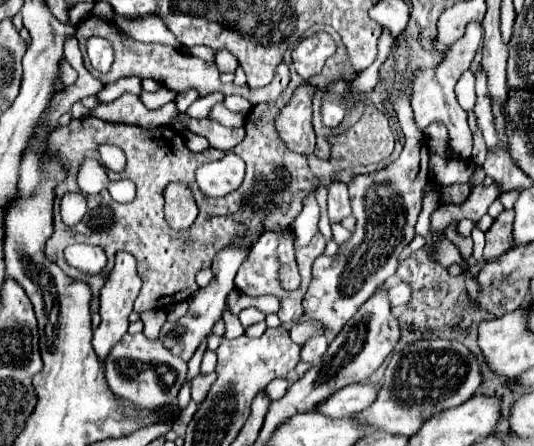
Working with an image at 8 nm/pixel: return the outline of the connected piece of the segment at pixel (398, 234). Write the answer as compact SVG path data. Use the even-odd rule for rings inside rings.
M398 42L392 44L388 60L380 66L380 78L386 80L386 90L400 90L400 94L392 96L390 100L392 108L396 108L396 118L406 138L404 150L400 158L390 166L378 172L352 176L348 188L352 216L356 218L354 232L334 256L322 254L320 258L316 258L312 272L314 276L304 296L306 316L322 324L328 340L334 340L340 334L340 328L344 328L344 324L356 314L356 310L368 300L368 296L372 296L384 284L384 280L388 280L396 272L400 252L414 238L414 226L422 208L422 192L430 176L428 146L422 130L414 122L410 96L406 94L410 80L402 80L400 84L394 82L396 46Z

